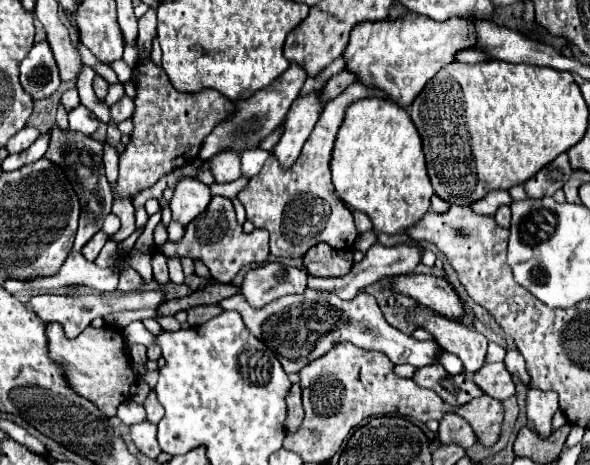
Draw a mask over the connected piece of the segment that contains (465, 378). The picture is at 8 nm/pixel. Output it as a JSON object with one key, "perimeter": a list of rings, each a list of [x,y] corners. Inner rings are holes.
{"perimeter":[[[430,364],[424,368],[418,368],[418,372],[414,374],[416,384],[434,390],[446,404],[450,406],[464,406],[468,404],[472,398],[482,396],[480,388],[476,388],[476,384],[472,382],[472,378],[468,374],[448,374],[446,370],[440,370],[440,366]]]}

